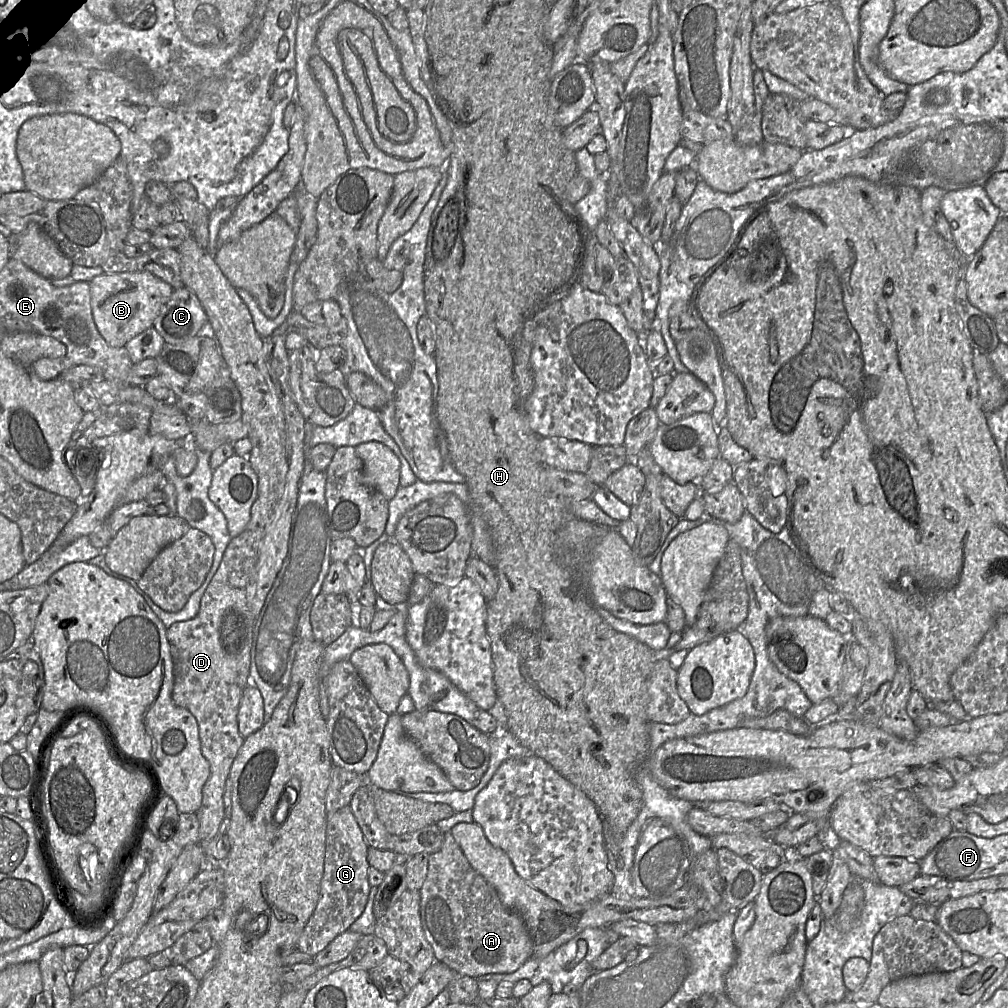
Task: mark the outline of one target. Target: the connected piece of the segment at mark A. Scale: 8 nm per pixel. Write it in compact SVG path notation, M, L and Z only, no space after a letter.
M450 831L445 833L441 849L438 852L429 855L428 875L420 890L420 915L425 936L433 947L436 960L449 966L458 975L469 976L472 978L477 978L486 974L512 973L520 968L532 957L533 953L533 943L521 916L503 906L495 888L472 868Z

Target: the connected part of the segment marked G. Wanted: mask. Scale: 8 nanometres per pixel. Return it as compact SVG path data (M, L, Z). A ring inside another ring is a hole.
M349 805L332 815L327 815L324 874L321 880L320 898L296 944L296 948L301 952L314 957L337 936L349 930L365 910L372 888L368 880L370 867L367 859L368 848Z

